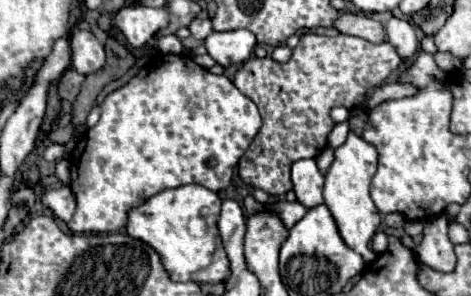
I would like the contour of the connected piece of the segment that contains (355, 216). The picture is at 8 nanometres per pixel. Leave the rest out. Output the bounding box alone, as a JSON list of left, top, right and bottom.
[323,132,381,264]

